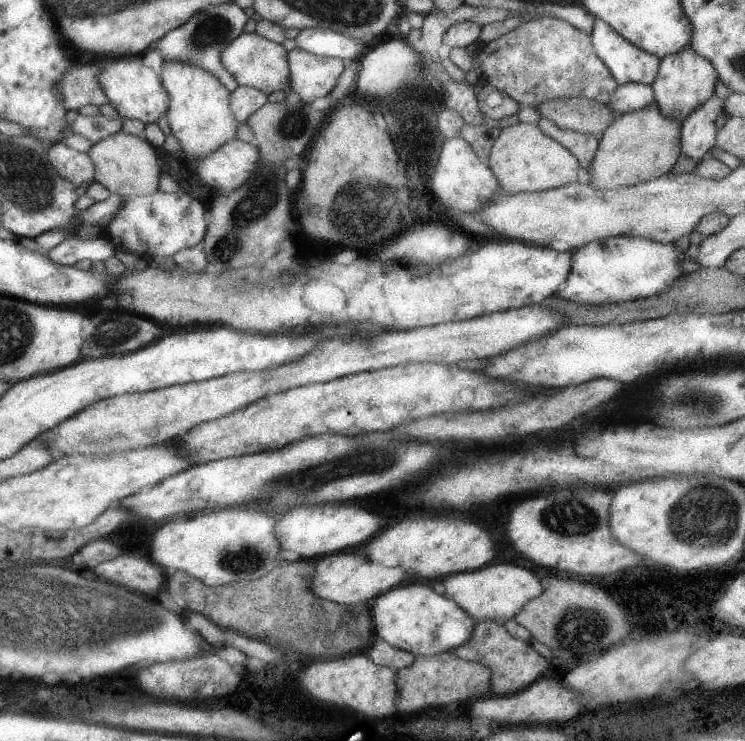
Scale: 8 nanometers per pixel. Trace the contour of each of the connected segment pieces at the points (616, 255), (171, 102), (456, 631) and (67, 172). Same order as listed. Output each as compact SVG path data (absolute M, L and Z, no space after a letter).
M619 236L603 241L594 241L572 251L570 274L566 282L558 289L556 296L568 302L592 306L611 305L651 297L667 291L675 280L683 276L679 273L677 266L679 259L683 256L683 253L679 253L675 249L673 243L663 245L638 237Z
M168 59L161 62L157 77L168 99L164 116L170 132L181 147L182 154L187 154L195 160L235 139L237 122L229 111L230 93L213 74L185 61Z
M403 584L374 597L370 606L372 630L381 640L410 652L413 656L431 656L454 650L471 638L475 621L455 602L436 594L427 584Z
M57 142L50 144L45 157L54 172L76 188L94 181L93 164L86 153L77 152Z

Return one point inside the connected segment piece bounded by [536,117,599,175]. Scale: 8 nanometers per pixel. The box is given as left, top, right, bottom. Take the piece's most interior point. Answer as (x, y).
(582, 146)

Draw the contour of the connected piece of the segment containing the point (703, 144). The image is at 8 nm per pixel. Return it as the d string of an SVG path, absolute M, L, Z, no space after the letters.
M713 94L682 120L680 154L697 164L716 147L714 122L718 116L724 116L723 110L723 101Z

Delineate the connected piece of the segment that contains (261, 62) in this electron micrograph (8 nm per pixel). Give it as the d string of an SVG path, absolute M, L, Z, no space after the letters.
M256 33L239 34L231 40L219 54L220 66L233 76L235 83L245 87L253 87L265 95L282 90L287 96L288 90L288 65L286 64L286 51L281 45L270 42Z

